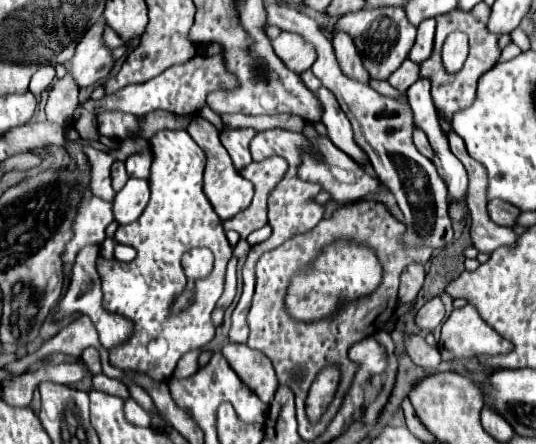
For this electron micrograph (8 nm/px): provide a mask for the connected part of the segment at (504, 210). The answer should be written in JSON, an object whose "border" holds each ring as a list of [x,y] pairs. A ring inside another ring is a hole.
{"border":[[[488,201],[488,215],[494,223],[502,225],[502,227],[514,227],[520,215],[520,209],[516,209],[514,205],[506,203],[506,201]]]}

